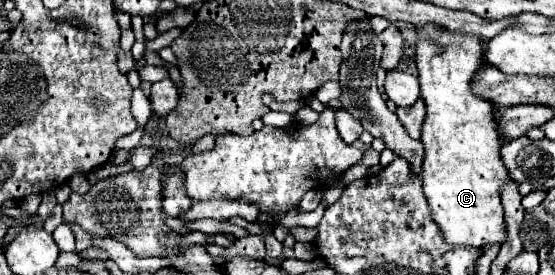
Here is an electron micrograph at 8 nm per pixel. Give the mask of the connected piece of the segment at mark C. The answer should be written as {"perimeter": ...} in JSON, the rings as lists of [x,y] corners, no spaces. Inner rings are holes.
{"perimeter":[[[435,24],[419,26],[417,34],[419,34],[417,70],[419,70],[421,96],[427,106],[427,118],[425,118],[423,132],[421,132],[421,142],[425,146],[421,180],[423,180],[423,194],[431,208],[431,218],[439,226],[447,244],[469,244],[475,248],[485,248],[489,244],[501,246],[507,242],[507,226],[503,220],[501,192],[503,192],[505,182],[509,182],[509,176],[499,156],[501,138],[495,128],[493,104],[483,98],[477,98],[471,92],[471,78],[481,66],[483,40],[477,34],[449,32]],[[439,46],[445,48],[443,54],[437,54]]]}

